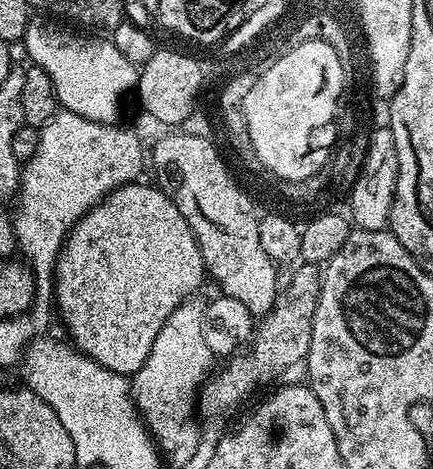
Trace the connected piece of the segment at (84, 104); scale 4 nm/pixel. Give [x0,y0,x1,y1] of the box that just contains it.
[25,20,138,124]

